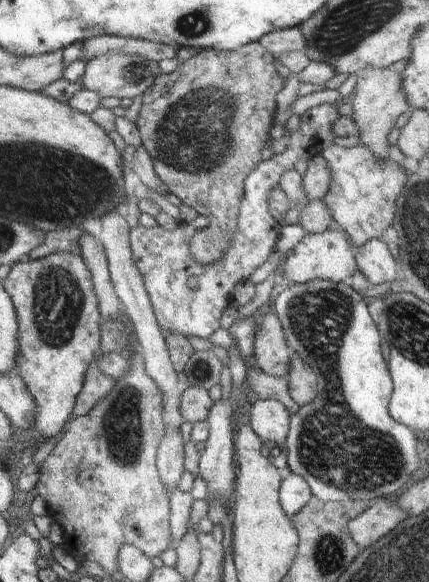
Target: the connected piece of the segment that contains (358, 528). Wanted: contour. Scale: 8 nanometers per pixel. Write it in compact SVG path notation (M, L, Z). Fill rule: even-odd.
M374 498L368 508L348 523L351 537L361 549L373 545L378 539L387 535L394 527L407 517L395 499Z

